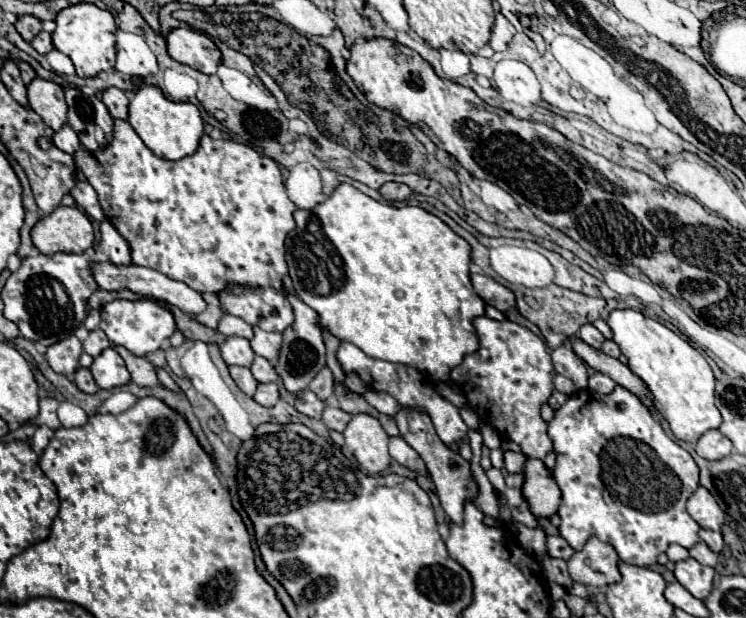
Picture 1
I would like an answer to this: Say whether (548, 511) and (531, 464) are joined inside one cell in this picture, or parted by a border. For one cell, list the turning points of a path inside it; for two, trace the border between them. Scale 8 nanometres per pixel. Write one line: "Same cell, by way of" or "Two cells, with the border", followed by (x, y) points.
Same cell, by way of (541, 488)

